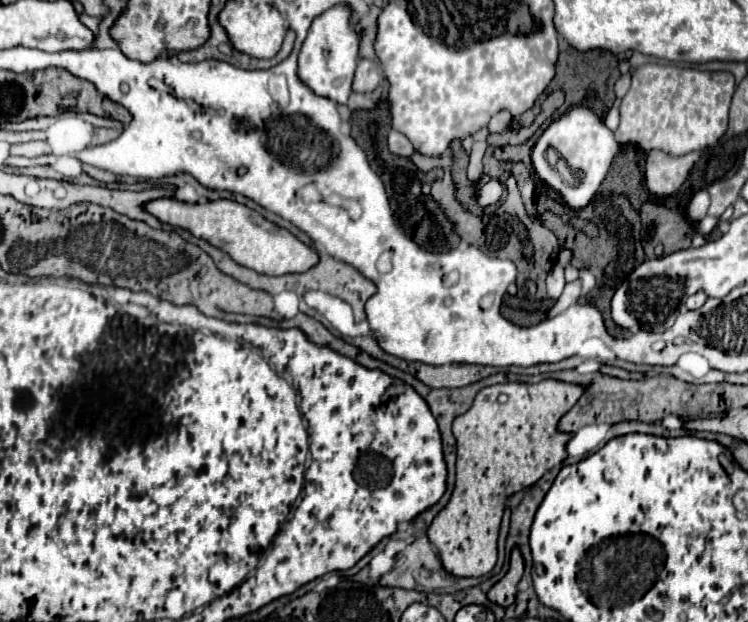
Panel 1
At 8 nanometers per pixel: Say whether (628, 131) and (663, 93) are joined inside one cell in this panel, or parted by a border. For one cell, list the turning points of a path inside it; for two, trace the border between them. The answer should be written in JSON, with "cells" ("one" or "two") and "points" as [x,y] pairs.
{"cells":"one","points":[[642,111]]}

